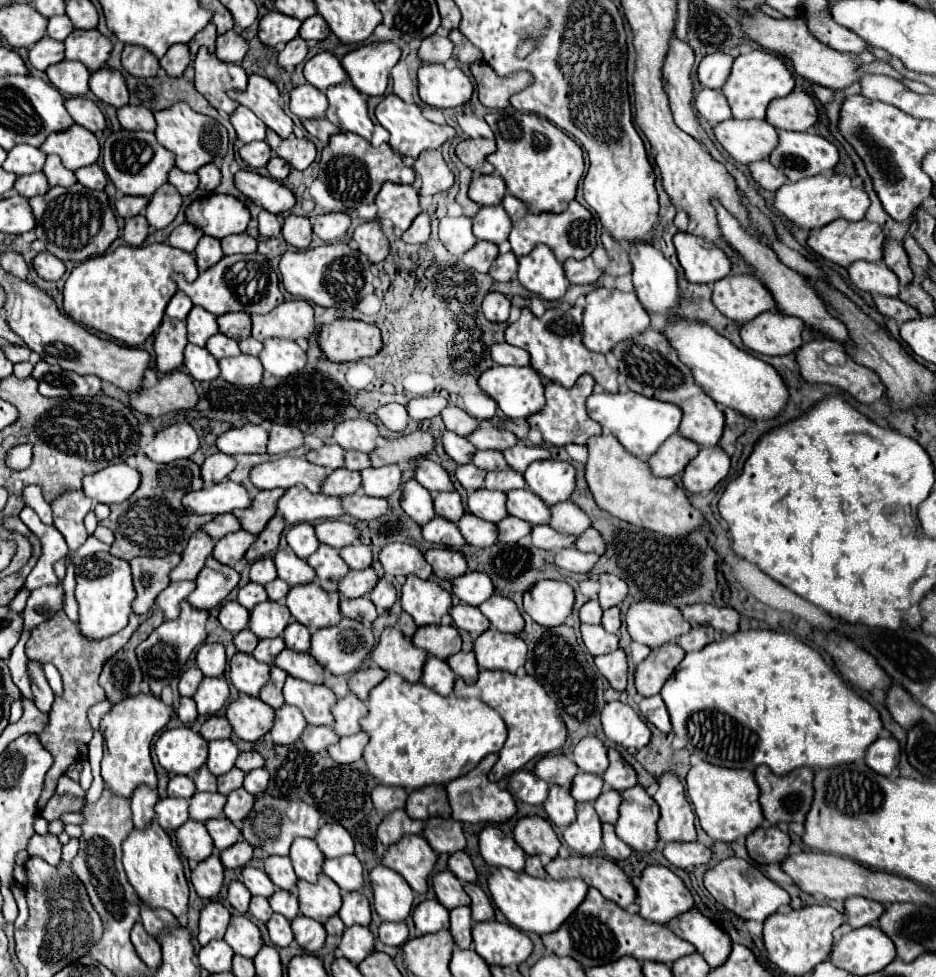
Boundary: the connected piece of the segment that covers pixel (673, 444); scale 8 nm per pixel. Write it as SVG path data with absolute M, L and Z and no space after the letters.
M676 433L650 457L648 463L656 477L676 477L684 471L688 461L696 457L698 451L700 447L694 441L688 441Z

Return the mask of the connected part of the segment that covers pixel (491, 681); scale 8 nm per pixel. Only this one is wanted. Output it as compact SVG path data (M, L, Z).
M482 671L478 677L478 683L466 685L462 679L456 681L454 685L454 695L456 697L478 697L490 707L498 707L496 711L504 719L508 727L508 739L502 747L502 751L497 753L498 763L492 767L488 779L490 781L500 781L502 777L522 769L530 759L538 755L548 755L560 749L566 741L566 725L560 719L560 710L556 701L548 697L548 693L542 689L542 685L532 679L530 675L510 675L504 671Z

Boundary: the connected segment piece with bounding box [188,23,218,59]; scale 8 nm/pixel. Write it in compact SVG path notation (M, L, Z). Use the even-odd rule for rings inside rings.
M208 23L190 43L188 43L188 47L190 47L190 53L192 53L192 59L194 59L194 55L196 55L196 51L198 51L198 47L202 47L202 45L206 45L208 47L208 51L214 51L214 43L216 43L216 37L218 37L218 33L216 33L216 27L212 25L212 23Z

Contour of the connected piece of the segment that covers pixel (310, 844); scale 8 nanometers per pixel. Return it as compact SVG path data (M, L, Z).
M296 839L290 847L290 859L294 865L294 871L298 879L304 879L308 883L316 883L318 873L322 871L324 855L320 853L318 845L312 839Z

